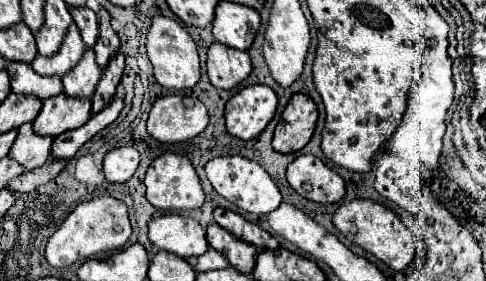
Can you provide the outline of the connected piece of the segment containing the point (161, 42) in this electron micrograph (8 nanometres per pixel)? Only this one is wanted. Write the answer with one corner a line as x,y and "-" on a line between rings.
154,17
152,27
148,31
148,39
146,39
146,51
148,51
148,59
154,67
154,77
162,87
188,89
198,83
200,61
198,61
196,43
192,41
192,37
186,33
186,29
178,21
168,19
168,17

